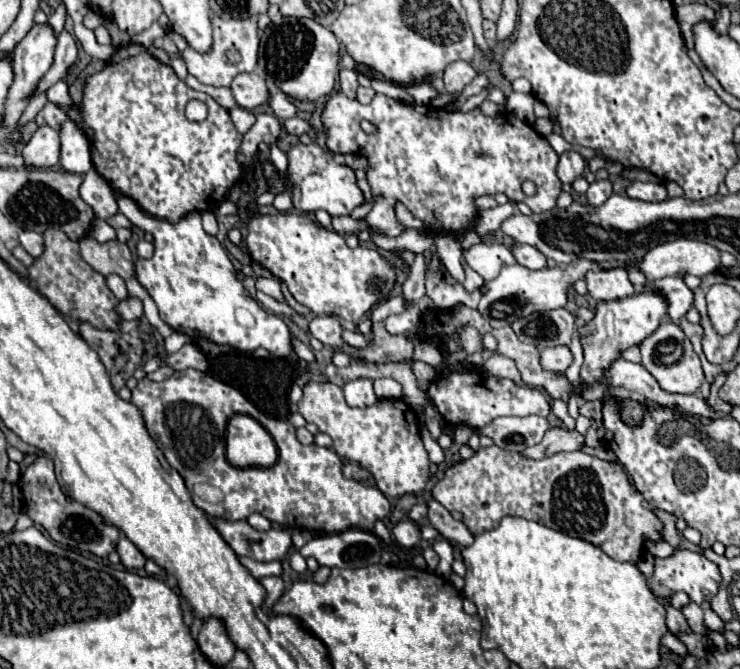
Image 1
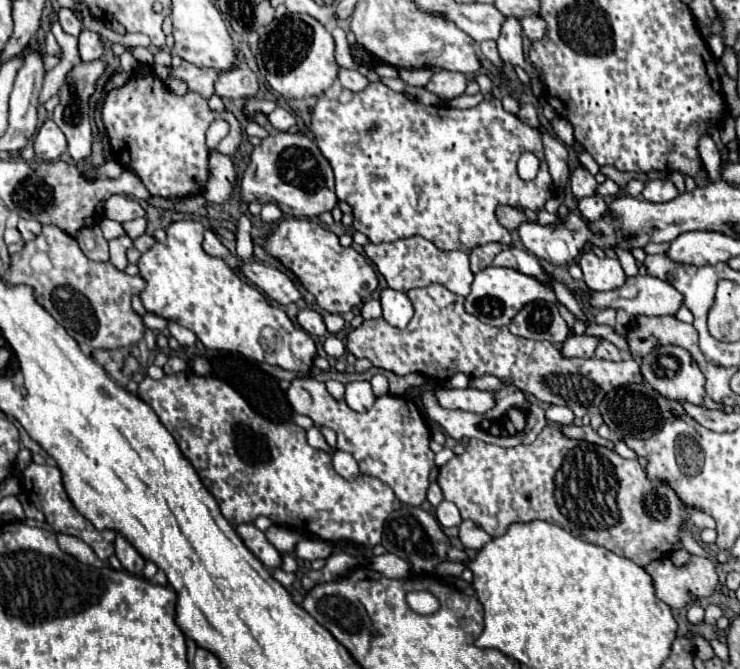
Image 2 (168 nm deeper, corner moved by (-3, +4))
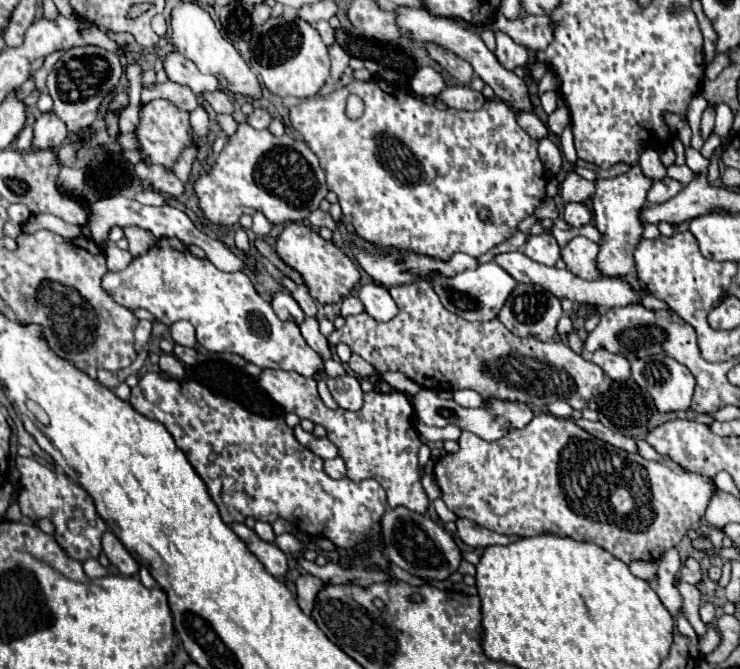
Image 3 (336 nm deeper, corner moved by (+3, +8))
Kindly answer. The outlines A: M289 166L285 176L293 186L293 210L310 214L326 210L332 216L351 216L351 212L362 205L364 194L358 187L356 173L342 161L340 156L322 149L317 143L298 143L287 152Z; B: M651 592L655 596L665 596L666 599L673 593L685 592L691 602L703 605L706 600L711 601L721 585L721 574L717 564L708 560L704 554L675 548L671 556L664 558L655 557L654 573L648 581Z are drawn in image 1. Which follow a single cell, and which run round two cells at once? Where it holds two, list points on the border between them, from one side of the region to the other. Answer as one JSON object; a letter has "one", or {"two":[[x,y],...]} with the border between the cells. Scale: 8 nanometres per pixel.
{"A":"one","B":"one"}

